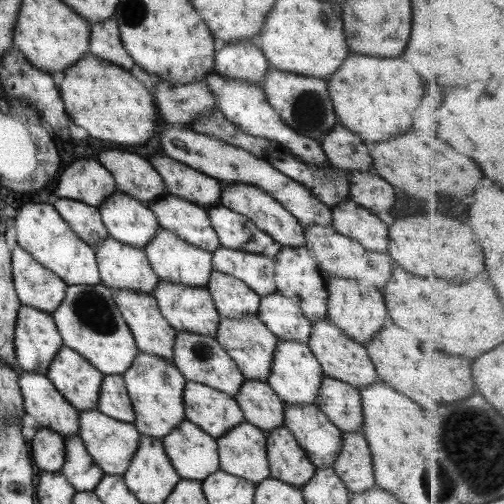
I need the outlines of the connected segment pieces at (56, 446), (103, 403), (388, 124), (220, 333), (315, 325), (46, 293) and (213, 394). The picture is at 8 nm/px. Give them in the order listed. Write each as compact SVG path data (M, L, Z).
M39 428L31 440L33 464L44 472L60 472L65 458L64 438L48 428Z
M104 375L96 409L113 420L132 423L134 419L122 375Z
M349 54L339 69L326 80L326 89L337 124L354 132L365 143L381 142L405 132L419 136L415 130L413 110L419 100L423 100L423 94L429 94L429 90L421 88L421 80L413 72L411 64L399 58L385 60Z
M220 317L215 339L227 353L227 356L233 360L244 379L266 382L278 338L273 336L273 333L269 332L269 329L257 317L243 319Z
M327 318L312 323L310 337L306 344L322 368L322 374L356 388L358 391L378 380L376 370L366 353L364 345L341 334Z
M21 247L11 248L12 283L19 302L51 314L61 304L66 284L50 270L37 264Z
M186 381L182 401L184 418L214 439L244 421L233 396L204 384Z

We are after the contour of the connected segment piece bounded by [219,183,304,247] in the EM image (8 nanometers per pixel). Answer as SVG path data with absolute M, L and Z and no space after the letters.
M231 183L223 185L219 204L237 214L246 216L257 230L264 232L283 247L304 246L304 232L297 220L276 200L273 200L273 197L267 196L267 194L250 184Z

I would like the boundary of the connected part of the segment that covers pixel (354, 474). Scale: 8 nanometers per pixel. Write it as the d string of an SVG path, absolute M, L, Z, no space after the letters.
M361 431L342 432L342 447L331 467L345 485L349 499L375 485L370 450Z

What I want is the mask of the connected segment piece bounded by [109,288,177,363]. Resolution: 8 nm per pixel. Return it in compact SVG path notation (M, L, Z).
M109 288L109 290L126 326L131 331L138 350L145 354L159 356L163 360L173 363L172 350L177 331L162 318L152 295L141 294L124 288Z

